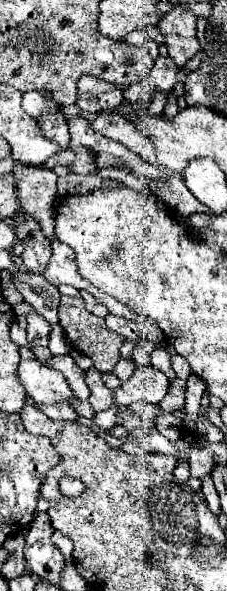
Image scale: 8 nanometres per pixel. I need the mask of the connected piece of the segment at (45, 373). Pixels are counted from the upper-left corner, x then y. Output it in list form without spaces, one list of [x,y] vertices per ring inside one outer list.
[[[37,359],[21,361],[19,379],[27,395],[31,395],[35,403],[59,403],[59,401],[73,403],[75,399],[65,377],[51,367],[41,365]]]

